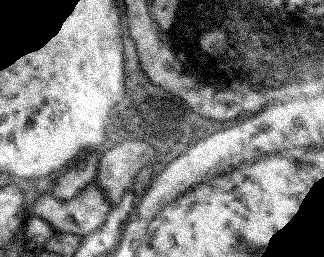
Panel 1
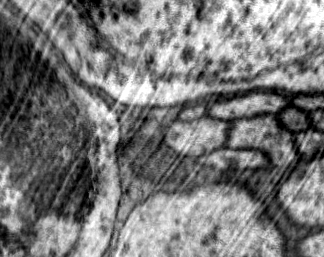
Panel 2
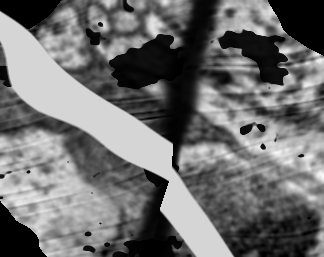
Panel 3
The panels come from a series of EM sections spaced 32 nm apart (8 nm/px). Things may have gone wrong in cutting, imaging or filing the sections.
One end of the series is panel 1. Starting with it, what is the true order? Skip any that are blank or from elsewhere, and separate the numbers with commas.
1, 2, 3

